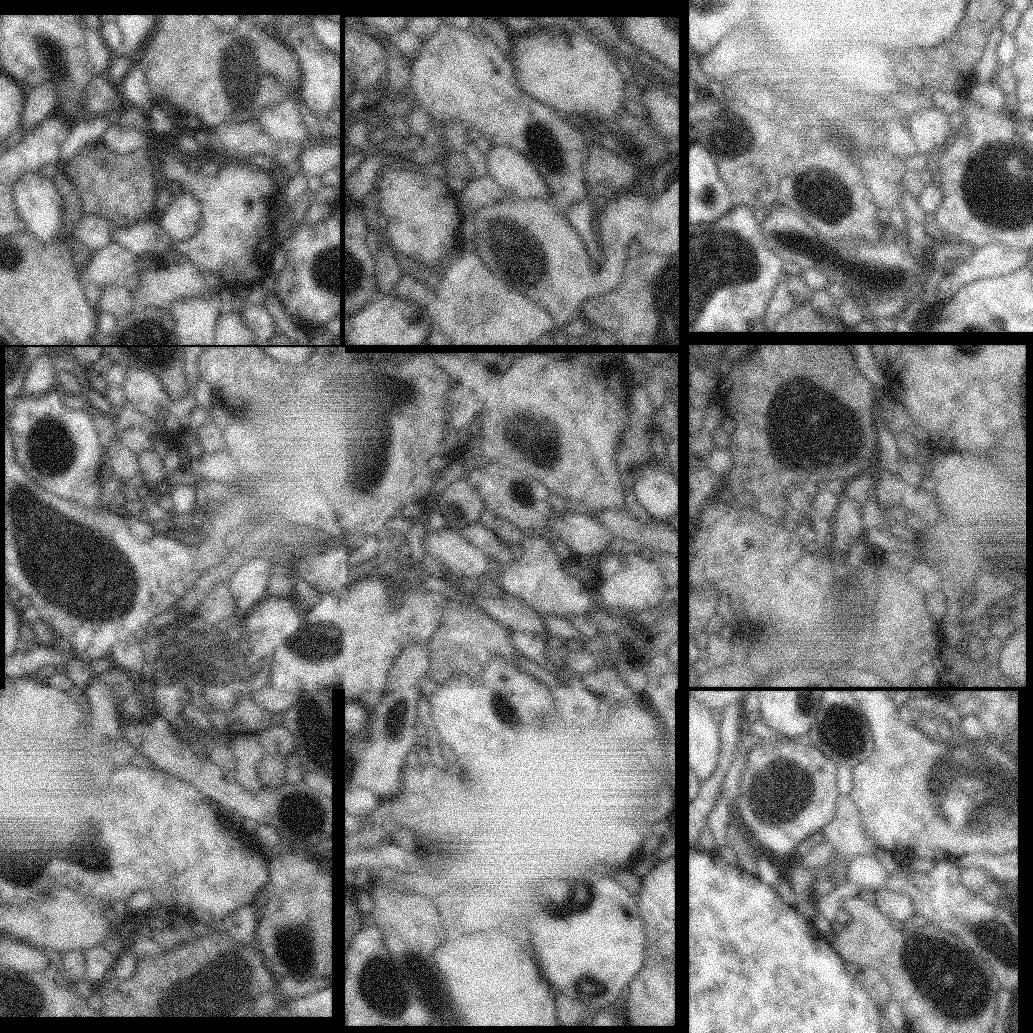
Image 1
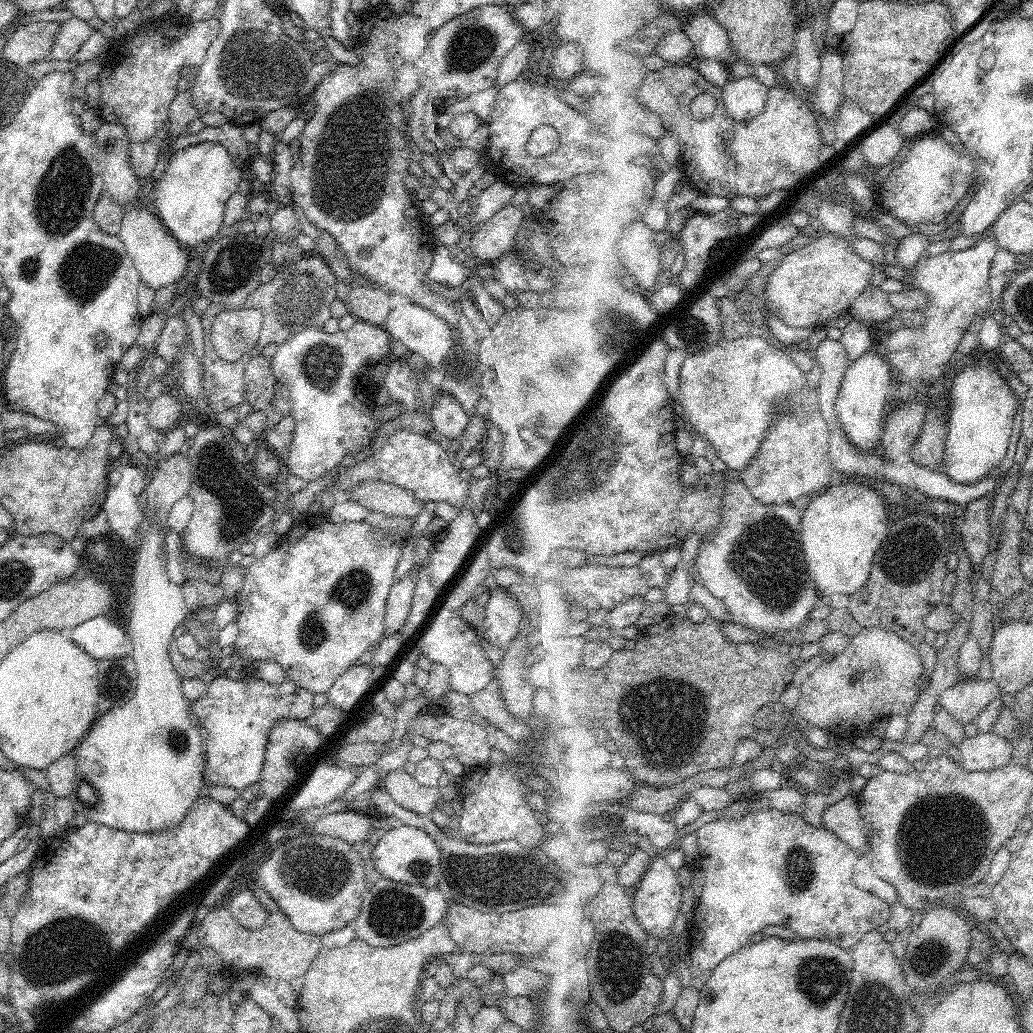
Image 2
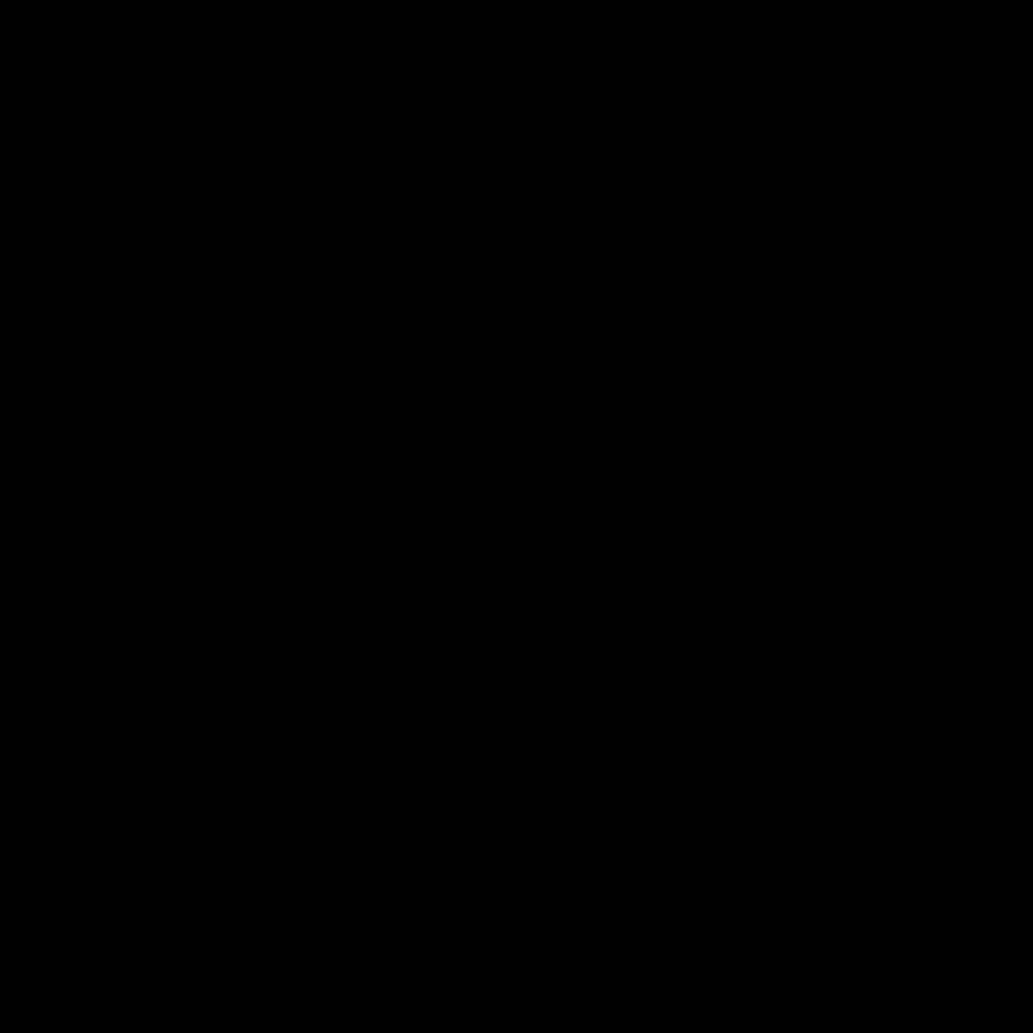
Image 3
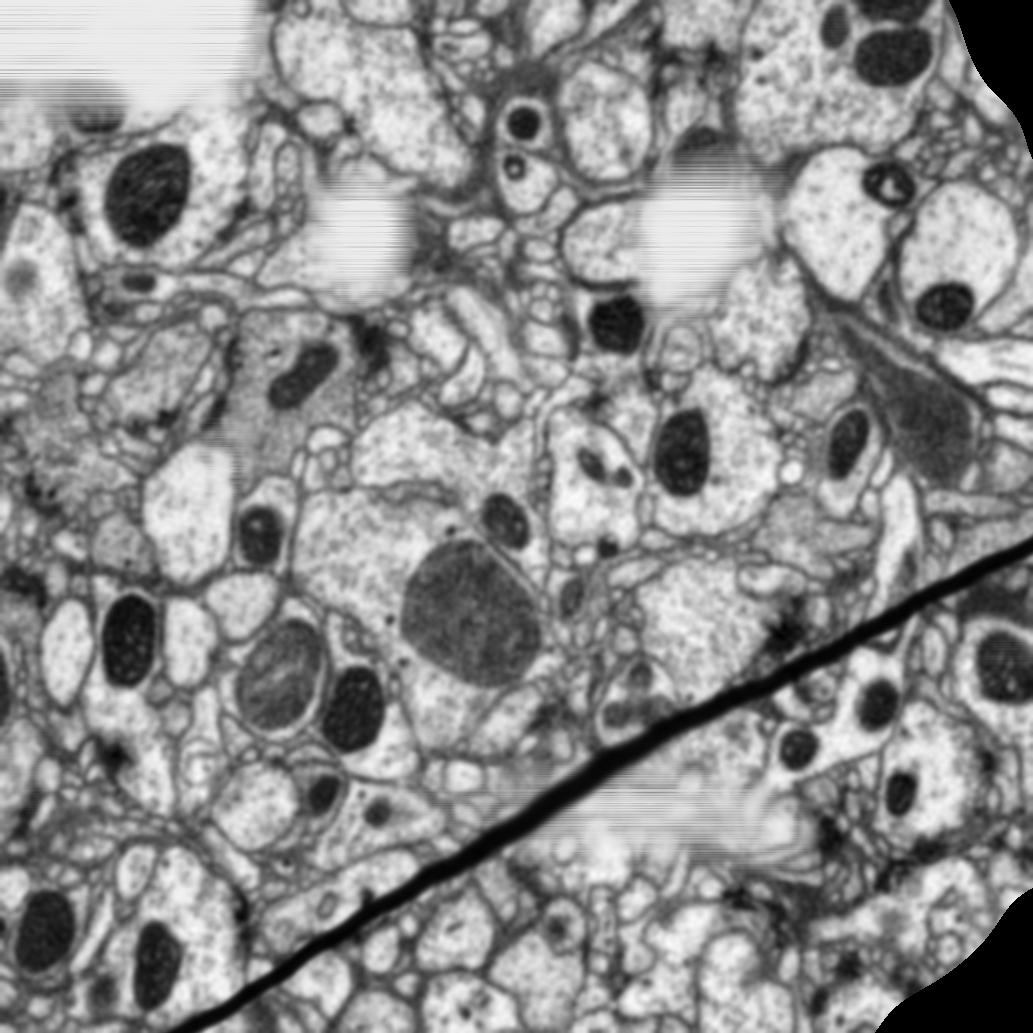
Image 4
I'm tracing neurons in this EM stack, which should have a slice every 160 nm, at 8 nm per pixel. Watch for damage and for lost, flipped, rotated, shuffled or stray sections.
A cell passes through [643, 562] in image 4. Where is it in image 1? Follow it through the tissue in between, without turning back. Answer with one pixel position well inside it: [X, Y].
[413, 668]

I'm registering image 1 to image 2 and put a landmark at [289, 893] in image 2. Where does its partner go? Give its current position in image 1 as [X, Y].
[790, 819]

